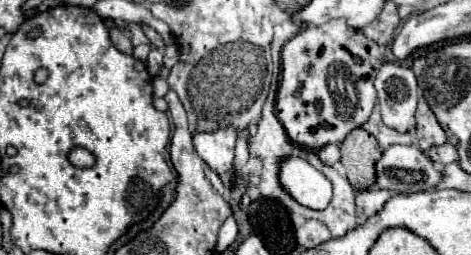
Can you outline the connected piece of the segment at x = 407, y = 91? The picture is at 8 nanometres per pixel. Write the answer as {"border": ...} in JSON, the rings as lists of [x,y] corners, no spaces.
{"border":[[[384,63],[374,85],[382,107],[382,121],[396,131],[412,131],[416,125],[414,111],[418,103],[414,71],[400,63]]]}

